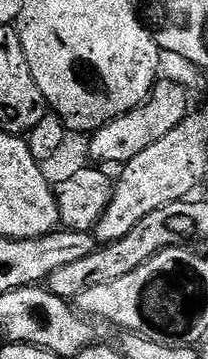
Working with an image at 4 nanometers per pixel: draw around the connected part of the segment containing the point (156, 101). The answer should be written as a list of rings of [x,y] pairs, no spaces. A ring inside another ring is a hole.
[[[158,80],[153,87],[153,92],[149,94],[149,98],[143,104],[119,115],[103,128],[93,130],[90,136],[90,158],[94,162],[104,163],[106,166],[124,166],[126,161],[135,159],[135,155],[147,151],[147,147],[151,147],[151,143],[159,143],[159,139],[163,139],[163,135],[175,131],[175,127],[179,127],[179,123],[183,123],[183,119],[191,112],[189,97],[191,97],[190,90],[180,86],[179,83]]]

